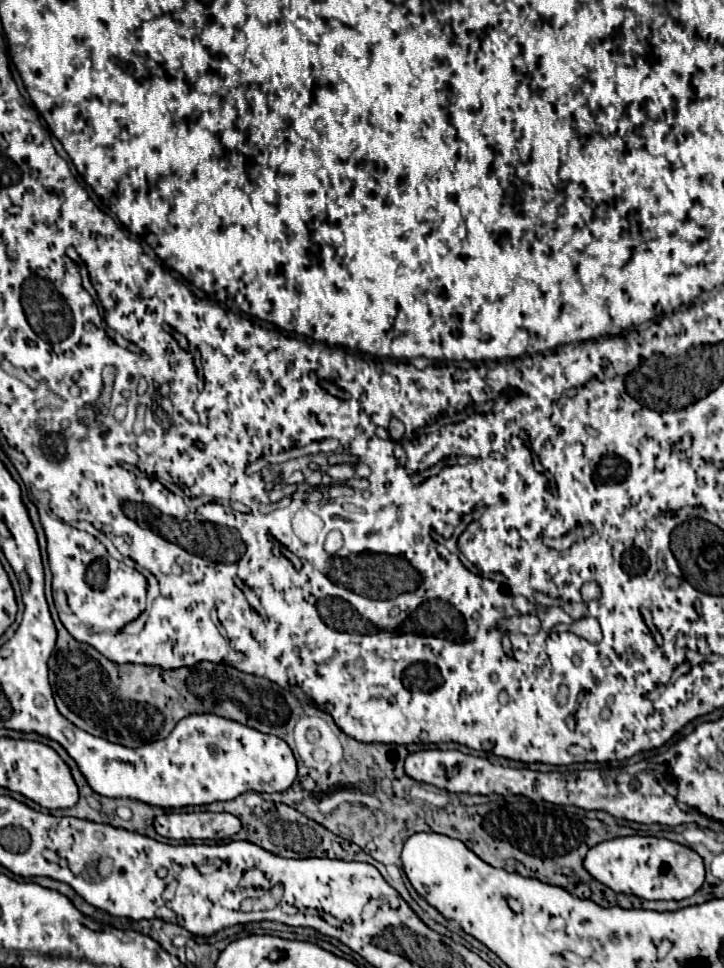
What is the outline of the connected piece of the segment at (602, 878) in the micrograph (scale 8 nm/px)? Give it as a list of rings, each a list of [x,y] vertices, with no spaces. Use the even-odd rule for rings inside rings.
[[[617,837],[603,841],[589,849],[583,867],[603,885],[611,887],[615,893],[627,893],[641,899],[687,899],[705,881],[703,859],[689,847],[679,843],[657,839],[657,837]]]

